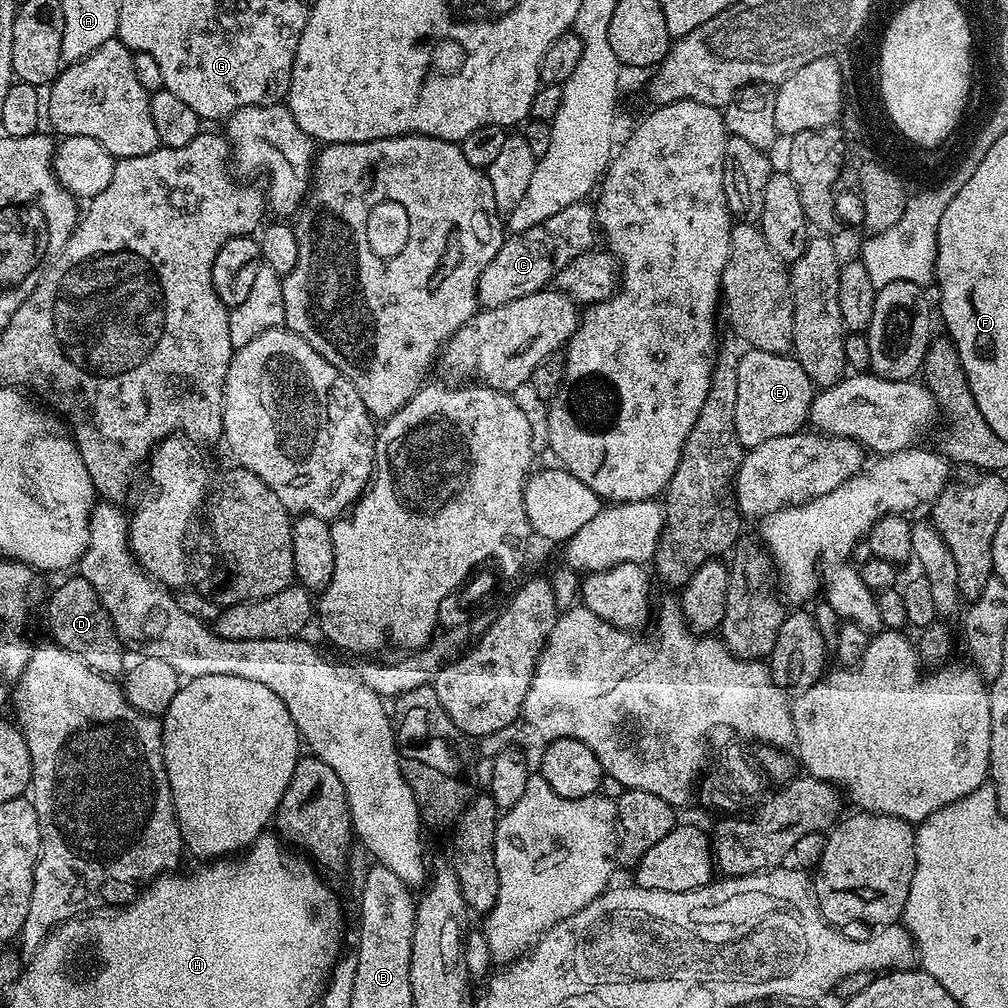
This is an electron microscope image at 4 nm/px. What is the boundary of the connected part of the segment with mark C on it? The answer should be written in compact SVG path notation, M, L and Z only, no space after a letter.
M588 202L566 206L562 210L558 210L558 214L550 214L550 218L546 218L542 224L535 224L530 230L509 235L498 250L498 254L494 254L494 262L490 262L490 266L486 266L486 270L482 270L482 274L478 278L476 298L479 307L486 309L506 306L506 302L526 298L526 294L545 291L555 281L556 275L571 260L578 258L584 252L593 251L595 244L592 243L595 242L596 236L598 240L596 214L593 205Z

